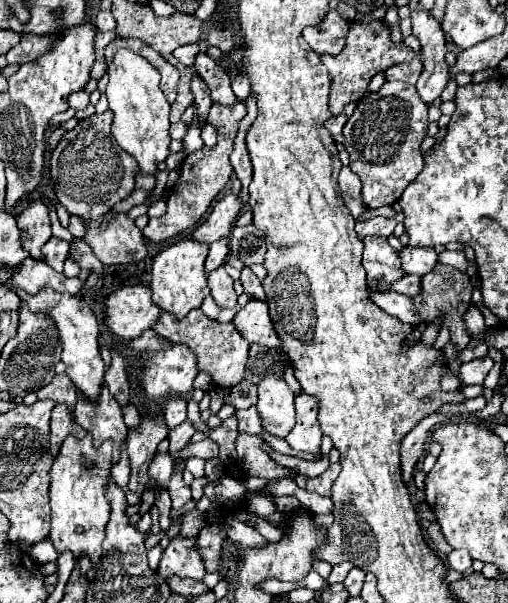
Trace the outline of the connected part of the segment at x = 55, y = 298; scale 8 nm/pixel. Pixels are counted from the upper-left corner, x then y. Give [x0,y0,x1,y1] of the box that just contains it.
[18,291,104,405]

